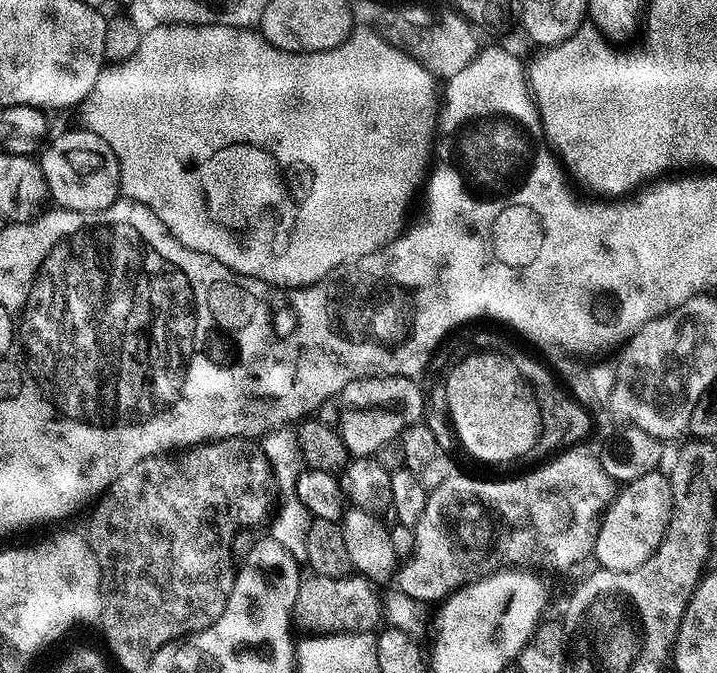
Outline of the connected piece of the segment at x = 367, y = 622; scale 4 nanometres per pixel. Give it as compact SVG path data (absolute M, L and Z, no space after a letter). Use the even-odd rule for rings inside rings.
M349 574L342 578L322 578L309 575L301 583L300 596L296 599L294 620L297 625L308 628L312 634L331 634L334 632L350 632L353 634L371 633L376 620L382 616L382 600L371 580L359 574Z

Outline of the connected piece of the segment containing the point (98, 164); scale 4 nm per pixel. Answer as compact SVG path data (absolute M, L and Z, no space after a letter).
M87 130L80 132L64 132L61 136L53 135L43 147L44 153L38 156L38 163L42 174L46 178L48 195L53 205L59 206L65 212L97 212L106 210L121 195L120 167L118 158L114 158L114 150L102 137Z

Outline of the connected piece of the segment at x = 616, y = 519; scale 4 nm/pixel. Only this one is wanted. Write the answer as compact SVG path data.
M657 470L623 485L599 521L594 541L597 562L609 568L612 574L629 572L642 566L642 562L650 559L662 542L671 513L672 495L665 473Z

